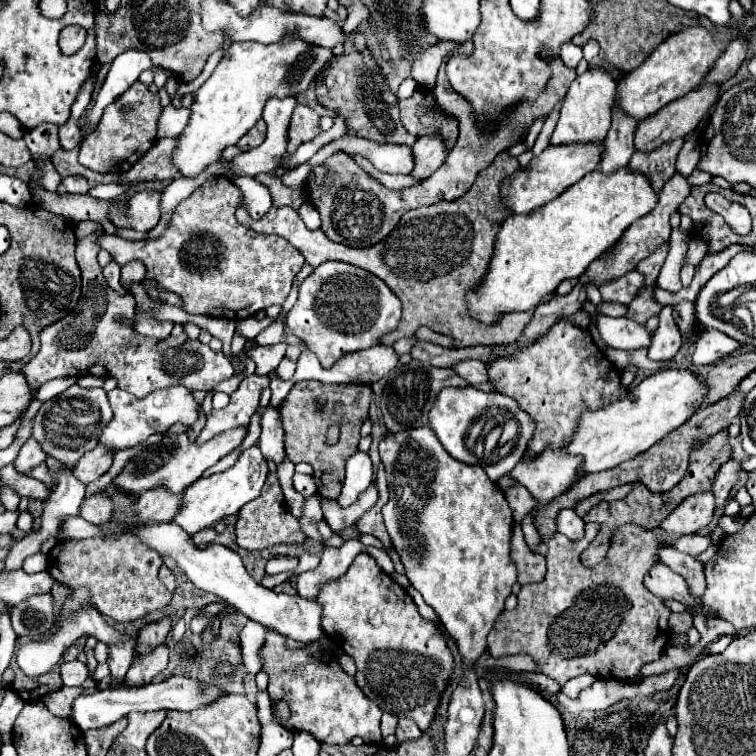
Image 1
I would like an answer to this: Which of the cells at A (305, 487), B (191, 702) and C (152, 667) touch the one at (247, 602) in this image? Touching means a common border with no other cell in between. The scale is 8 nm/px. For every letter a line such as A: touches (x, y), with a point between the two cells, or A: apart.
A: apart
B: apart
C: apart

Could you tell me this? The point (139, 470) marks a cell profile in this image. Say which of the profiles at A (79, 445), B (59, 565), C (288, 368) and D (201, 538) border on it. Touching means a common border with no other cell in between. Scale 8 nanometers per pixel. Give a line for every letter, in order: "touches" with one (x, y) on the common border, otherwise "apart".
A: apart
B: apart
C: apart
D: apart

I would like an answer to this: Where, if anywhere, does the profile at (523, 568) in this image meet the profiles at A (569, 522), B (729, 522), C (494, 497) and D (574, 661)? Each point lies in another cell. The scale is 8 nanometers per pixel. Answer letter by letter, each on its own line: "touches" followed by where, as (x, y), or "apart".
A: apart
B: apart
C: touches (510, 554)
D: touches (534, 583)

